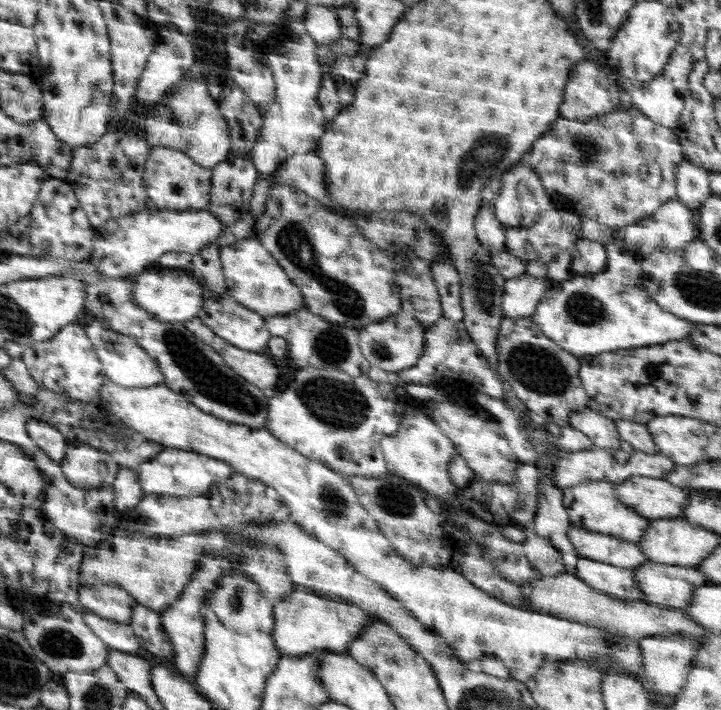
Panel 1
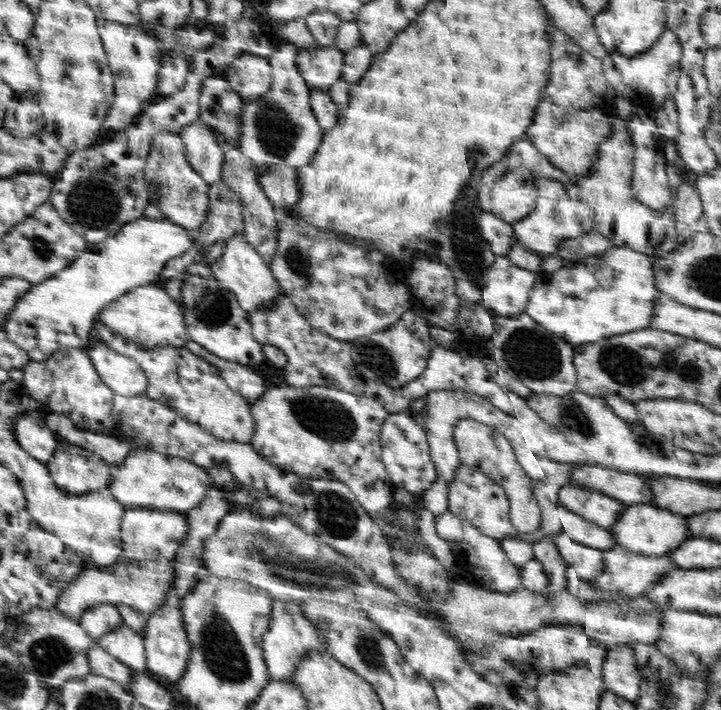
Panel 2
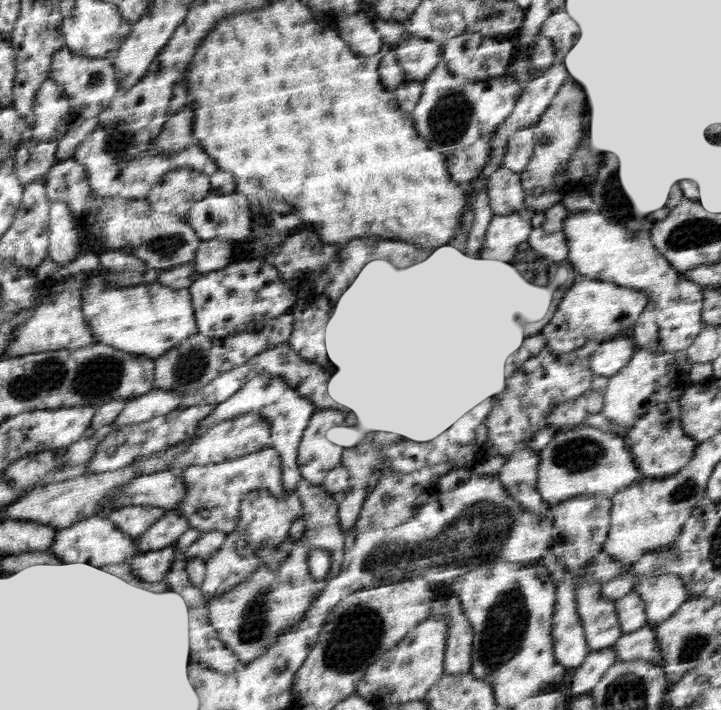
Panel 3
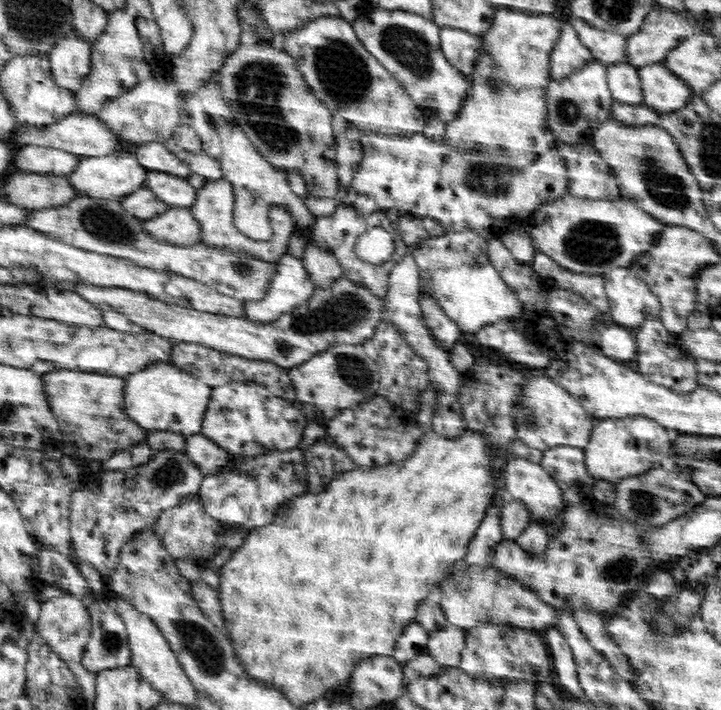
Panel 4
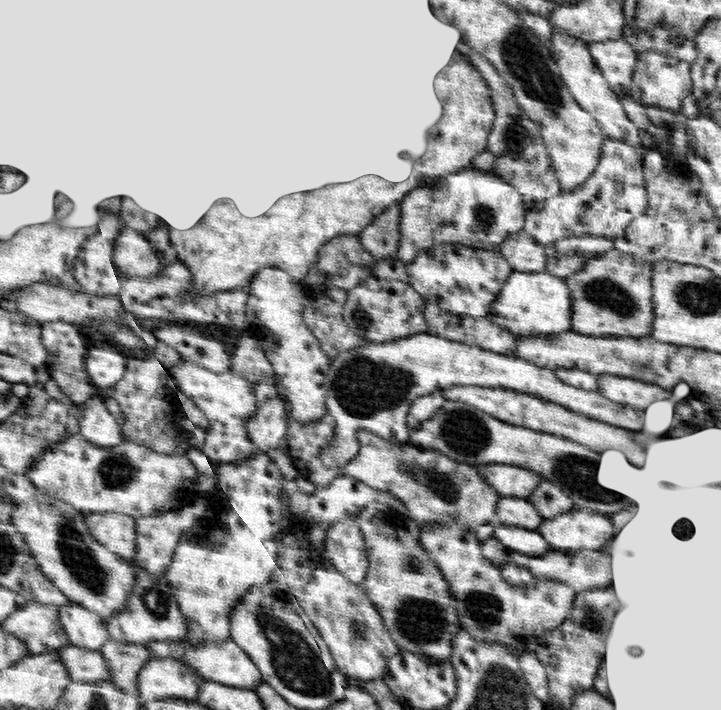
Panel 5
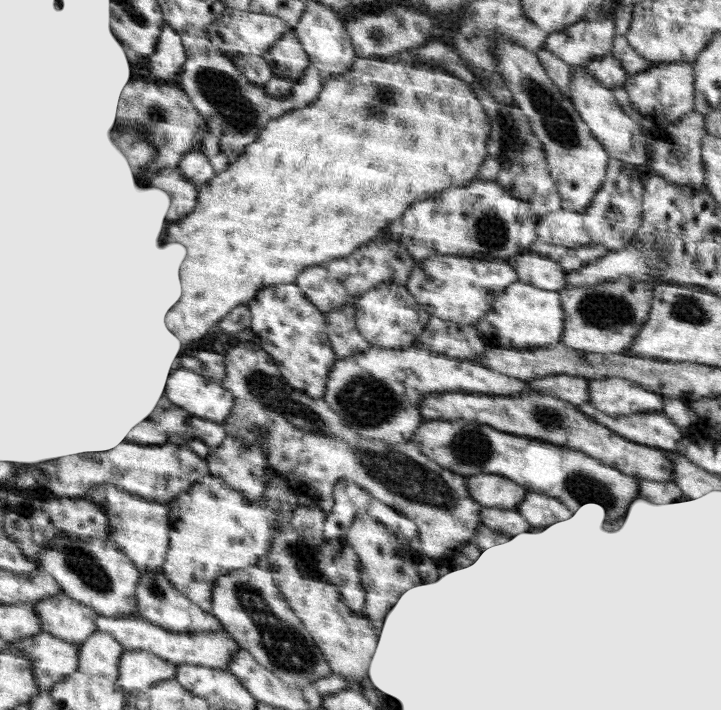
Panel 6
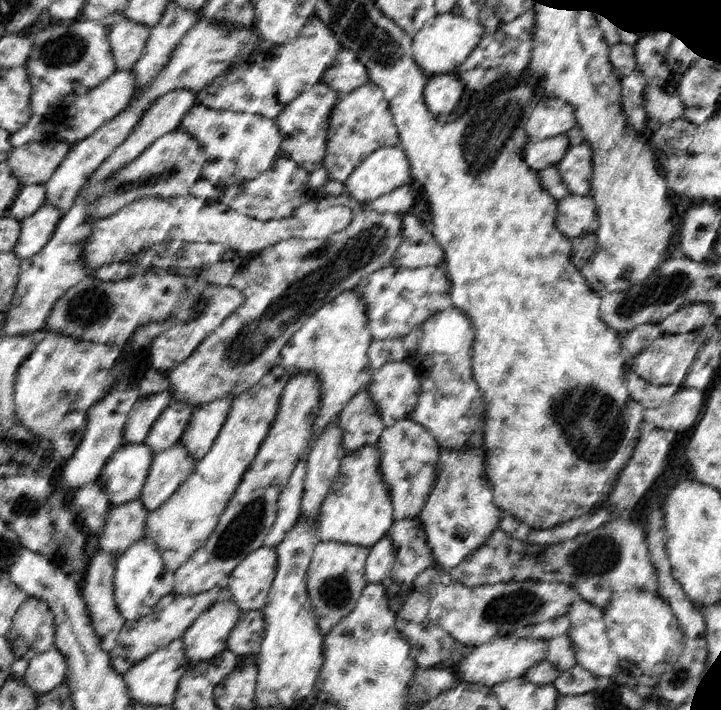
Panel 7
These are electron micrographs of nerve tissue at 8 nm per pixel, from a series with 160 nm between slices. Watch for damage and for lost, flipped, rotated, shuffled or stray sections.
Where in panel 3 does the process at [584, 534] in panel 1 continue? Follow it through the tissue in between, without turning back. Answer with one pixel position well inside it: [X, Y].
[165, 533]

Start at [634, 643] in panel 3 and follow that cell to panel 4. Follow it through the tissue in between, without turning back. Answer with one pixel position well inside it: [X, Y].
[661, 28]

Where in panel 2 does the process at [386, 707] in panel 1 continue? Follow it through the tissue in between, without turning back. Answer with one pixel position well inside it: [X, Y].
[332, 692]

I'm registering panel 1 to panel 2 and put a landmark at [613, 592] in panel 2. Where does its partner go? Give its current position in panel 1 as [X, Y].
[616, 605]

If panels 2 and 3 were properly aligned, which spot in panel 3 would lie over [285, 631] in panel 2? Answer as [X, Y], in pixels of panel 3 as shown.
[438, 618]

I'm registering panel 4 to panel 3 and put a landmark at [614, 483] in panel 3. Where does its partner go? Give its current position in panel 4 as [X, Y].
[609, 215]

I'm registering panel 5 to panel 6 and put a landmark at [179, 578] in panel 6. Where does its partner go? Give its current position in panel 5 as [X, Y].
[186, 591]

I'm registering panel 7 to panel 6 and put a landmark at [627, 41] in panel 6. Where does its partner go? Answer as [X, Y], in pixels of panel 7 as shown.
[585, 700]

